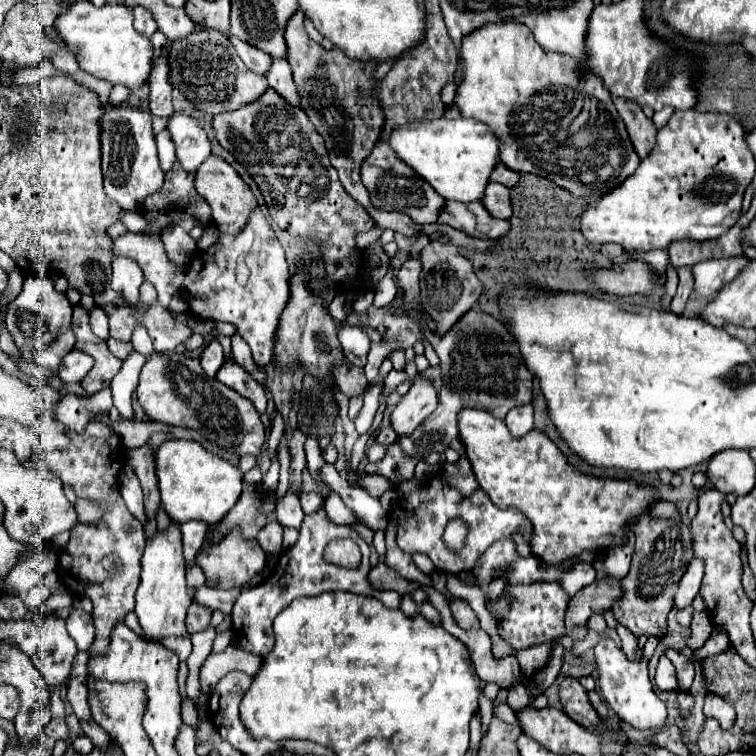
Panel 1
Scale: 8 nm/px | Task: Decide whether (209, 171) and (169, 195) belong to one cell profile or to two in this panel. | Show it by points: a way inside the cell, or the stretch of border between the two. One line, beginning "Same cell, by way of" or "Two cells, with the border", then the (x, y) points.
Two cells, with the border (196, 171), (194, 186), (197, 193), (205, 198), (205, 201), (207, 201), (211, 208), (212, 223)

